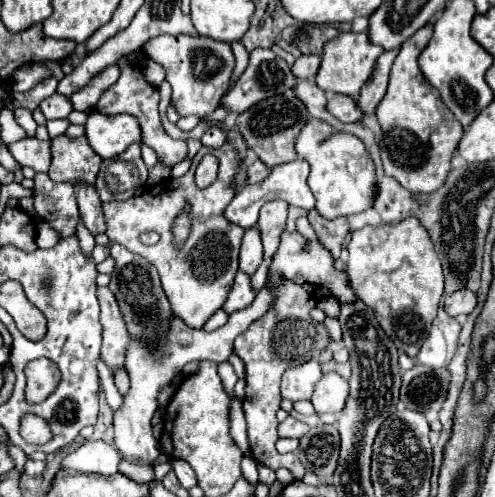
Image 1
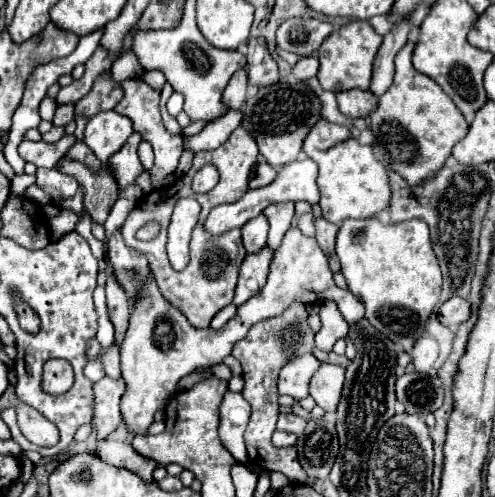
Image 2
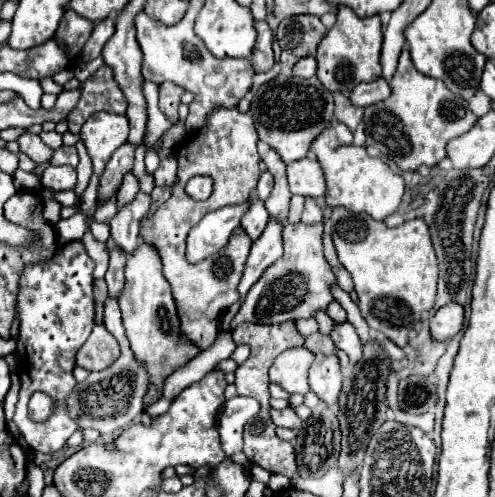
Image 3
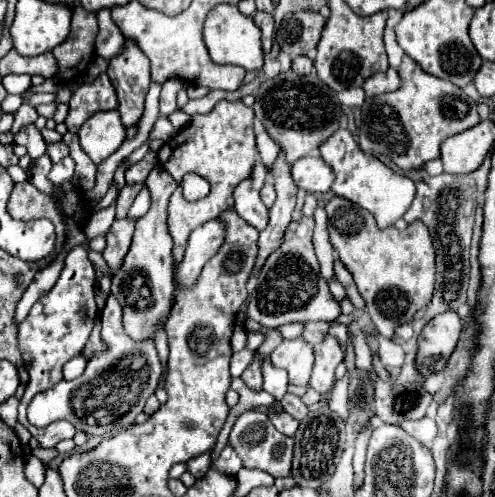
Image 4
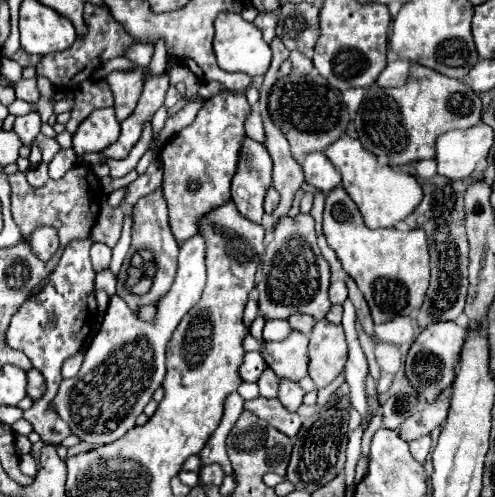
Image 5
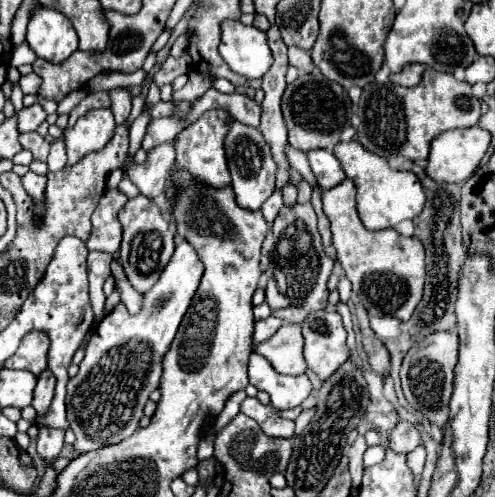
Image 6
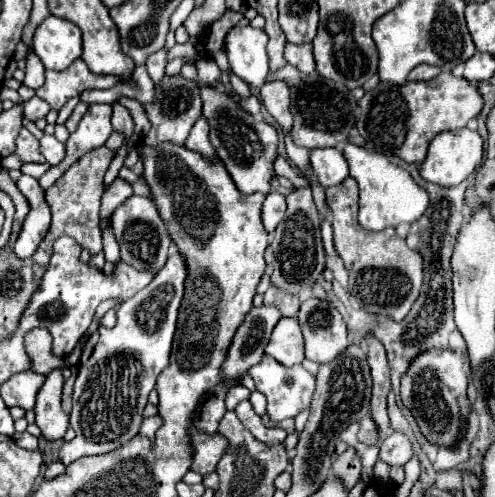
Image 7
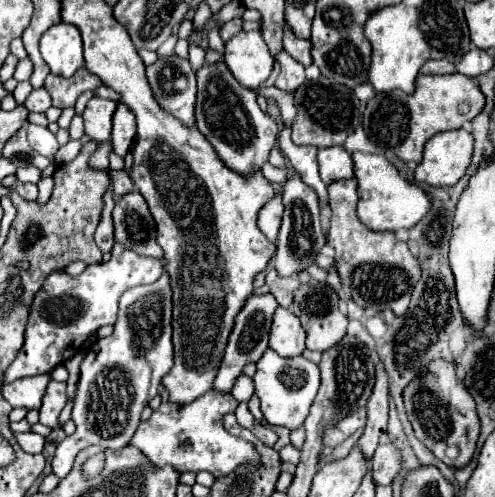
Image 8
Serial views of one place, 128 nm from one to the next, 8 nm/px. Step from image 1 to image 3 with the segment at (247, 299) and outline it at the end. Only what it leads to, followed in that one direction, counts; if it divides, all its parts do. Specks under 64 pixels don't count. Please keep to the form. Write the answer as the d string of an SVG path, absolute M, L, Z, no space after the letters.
M270 220L262 236L252 244L252 250L244 268L244 276L238 284L240 298L244 298L248 290L256 284L256 280L260 280L264 270L270 268L282 256L282 228L284 224Z

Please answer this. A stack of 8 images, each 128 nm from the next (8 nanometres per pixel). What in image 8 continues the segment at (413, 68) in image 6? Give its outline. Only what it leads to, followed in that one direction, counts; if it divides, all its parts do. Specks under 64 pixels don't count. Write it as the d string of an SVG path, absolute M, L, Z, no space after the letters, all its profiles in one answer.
M430 60L420 68L420 74L452 74L454 66L448 60Z

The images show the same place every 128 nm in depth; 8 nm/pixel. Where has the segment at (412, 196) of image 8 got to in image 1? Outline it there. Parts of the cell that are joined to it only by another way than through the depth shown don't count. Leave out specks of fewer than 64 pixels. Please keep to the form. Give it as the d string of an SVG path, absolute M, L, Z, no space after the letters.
M310 118L296 138L296 152L310 164L308 186L316 198L316 210L324 218L332 220L338 216L358 214L374 204L376 196L374 164L362 140L358 140L352 134L338 132L322 120Z

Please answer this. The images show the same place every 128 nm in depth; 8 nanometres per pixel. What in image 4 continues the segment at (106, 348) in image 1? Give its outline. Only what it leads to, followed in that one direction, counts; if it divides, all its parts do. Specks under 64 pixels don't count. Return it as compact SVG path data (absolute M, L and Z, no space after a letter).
M132 218L114 220L114 224L110 226L110 230L106 234L108 244L106 244L102 256L112 270L112 276L116 276L120 264L124 262L124 256L130 248L130 240L134 236L134 228L136 228L136 220L132 220Z

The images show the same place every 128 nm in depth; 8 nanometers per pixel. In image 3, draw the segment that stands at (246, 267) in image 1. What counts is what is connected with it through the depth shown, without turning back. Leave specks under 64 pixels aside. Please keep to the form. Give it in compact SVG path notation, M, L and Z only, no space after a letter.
M256 196L250 198L252 200L252 208L244 214L242 218L242 228L246 230L246 234L250 236L250 240L258 240L260 234L264 232L266 224L268 224L268 212L264 208L264 202L260 202Z

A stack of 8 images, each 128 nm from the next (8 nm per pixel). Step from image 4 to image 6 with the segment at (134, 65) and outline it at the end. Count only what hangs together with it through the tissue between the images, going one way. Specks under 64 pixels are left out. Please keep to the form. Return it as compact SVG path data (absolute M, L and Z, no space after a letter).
M112 88L110 98L112 98L112 112L116 118L116 124L126 122L132 108L132 94L128 92L128 88Z

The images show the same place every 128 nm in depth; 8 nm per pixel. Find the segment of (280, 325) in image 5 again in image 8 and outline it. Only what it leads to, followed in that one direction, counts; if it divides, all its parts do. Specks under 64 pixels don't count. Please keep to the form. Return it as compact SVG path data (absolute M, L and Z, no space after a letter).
M252 294L246 300L244 308L236 316L236 324L234 324L234 330L230 334L230 340L228 340L228 346L226 346L226 352L224 352L224 358L222 358L222 364L220 364L220 370L218 370L218 376L214 380L212 390L230 394L230 388L234 386L236 376L242 374L242 368L250 362L256 364L260 360L264 350L268 348L268 334L270 334L270 324L272 324L272 316L274 316L276 308L278 308L278 302L272 294L264 294L264 296Z

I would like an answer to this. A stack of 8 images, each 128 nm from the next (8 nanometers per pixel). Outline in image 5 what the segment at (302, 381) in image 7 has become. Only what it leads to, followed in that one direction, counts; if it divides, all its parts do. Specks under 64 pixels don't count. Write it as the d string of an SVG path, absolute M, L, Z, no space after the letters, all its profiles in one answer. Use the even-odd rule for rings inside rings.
M246 352L244 354L244 360L240 364L240 378L246 380L246 382L256 382L264 370L266 362L262 360L262 354L260 352ZM282 378L278 400L284 404L284 408L288 412L298 412L298 408L302 406L302 396L304 396L304 390L296 382L290 382L290 380Z

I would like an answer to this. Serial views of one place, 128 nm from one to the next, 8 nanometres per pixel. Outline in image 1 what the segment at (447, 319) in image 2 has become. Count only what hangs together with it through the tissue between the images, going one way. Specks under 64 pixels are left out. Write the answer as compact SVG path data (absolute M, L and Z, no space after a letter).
M462 288L462 290L456 290L452 292L446 300L444 300L444 308L450 316L454 318L462 318L462 316L468 316L476 306L476 294L468 288Z

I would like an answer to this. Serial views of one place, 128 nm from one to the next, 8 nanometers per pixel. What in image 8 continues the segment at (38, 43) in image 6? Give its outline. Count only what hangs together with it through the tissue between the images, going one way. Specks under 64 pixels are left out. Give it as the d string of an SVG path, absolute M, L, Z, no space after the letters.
M54 24L40 38L40 54L44 62L50 66L52 74L72 76L82 64L82 38L80 30L72 24Z

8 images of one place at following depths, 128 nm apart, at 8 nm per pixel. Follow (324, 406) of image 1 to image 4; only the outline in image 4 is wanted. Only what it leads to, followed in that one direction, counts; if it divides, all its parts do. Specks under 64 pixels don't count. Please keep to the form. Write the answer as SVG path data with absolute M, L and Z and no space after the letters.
M326 336L322 344L314 346L314 356L316 362L314 362L310 386L322 396L326 396L334 384L334 370L344 360L344 352L340 350L338 342L332 336Z

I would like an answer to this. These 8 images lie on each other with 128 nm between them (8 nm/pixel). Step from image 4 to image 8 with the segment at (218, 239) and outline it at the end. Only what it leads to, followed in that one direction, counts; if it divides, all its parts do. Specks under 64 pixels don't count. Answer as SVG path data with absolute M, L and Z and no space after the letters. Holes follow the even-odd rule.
M164 272L160 280L148 286L130 288L120 298L118 320L108 338L100 338L90 346L82 368L74 398L72 420L76 432L58 444L52 471L64 478L80 450L102 444L108 450L120 450L130 444L132 434L140 424L140 414L150 402L152 368L172 366L172 288L170 276ZM104 430L104 436L102 432Z

